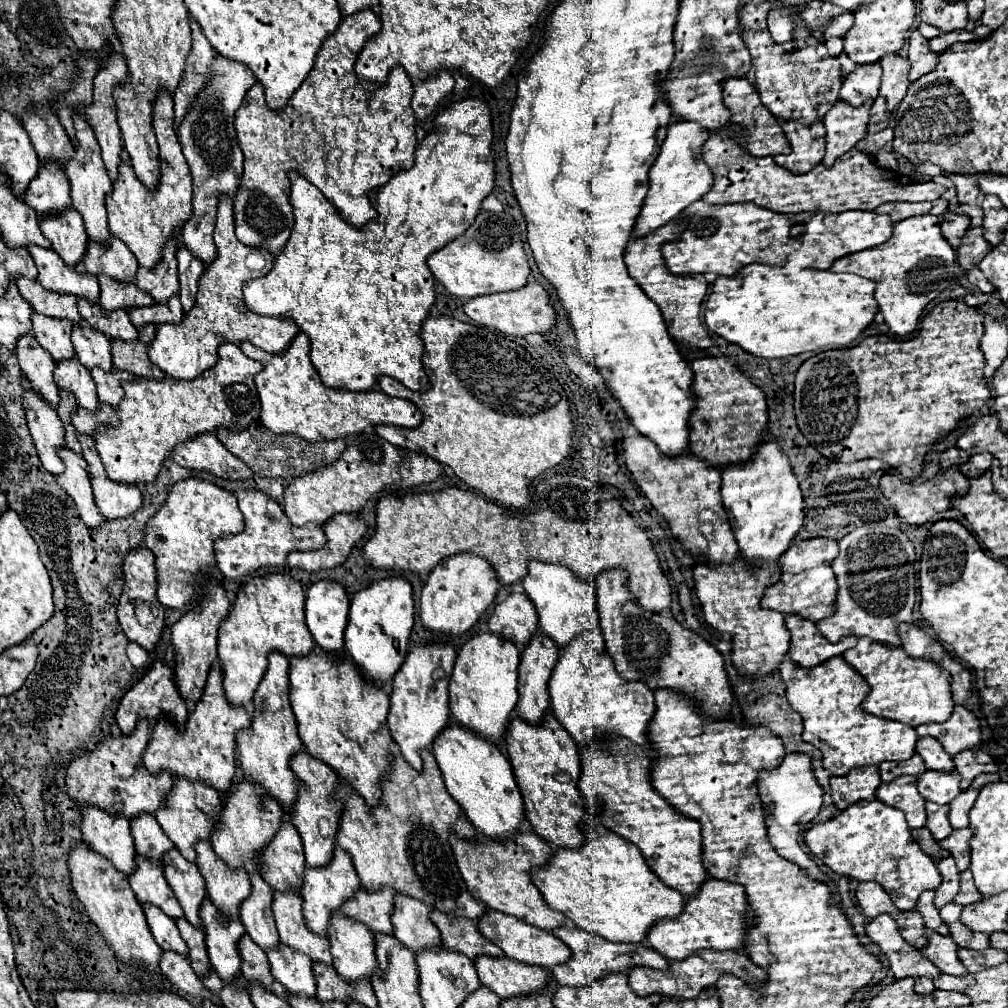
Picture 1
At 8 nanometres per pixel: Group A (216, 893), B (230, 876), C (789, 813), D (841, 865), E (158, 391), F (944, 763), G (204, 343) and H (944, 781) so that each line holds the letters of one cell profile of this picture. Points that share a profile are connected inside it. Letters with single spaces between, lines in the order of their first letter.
A B
C
D
E
F
G
H

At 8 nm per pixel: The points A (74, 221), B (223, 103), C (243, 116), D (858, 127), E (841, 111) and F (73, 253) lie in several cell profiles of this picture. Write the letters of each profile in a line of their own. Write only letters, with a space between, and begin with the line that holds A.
A F
B
C
D E

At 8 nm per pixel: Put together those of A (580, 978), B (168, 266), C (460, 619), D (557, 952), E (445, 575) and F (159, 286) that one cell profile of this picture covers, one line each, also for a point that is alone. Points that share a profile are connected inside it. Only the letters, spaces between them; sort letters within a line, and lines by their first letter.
A
B F
C E
D

